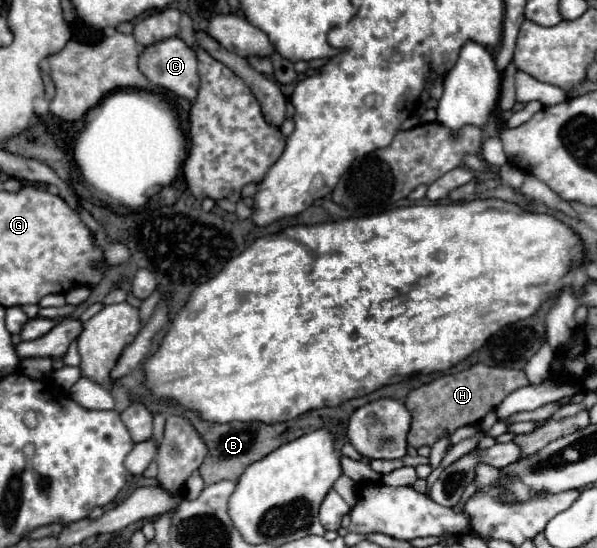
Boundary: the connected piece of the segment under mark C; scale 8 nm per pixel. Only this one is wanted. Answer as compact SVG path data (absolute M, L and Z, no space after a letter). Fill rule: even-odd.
M165 38L157 44L151 44L143 50L139 56L139 68L141 72L157 86L163 86L177 96L183 96L187 100L193 100L199 90L199 76L197 76L197 54L193 48L189 48L181 38Z

